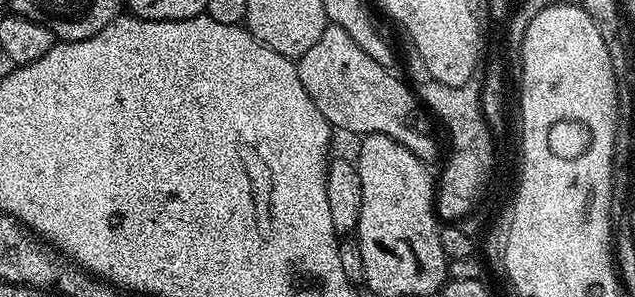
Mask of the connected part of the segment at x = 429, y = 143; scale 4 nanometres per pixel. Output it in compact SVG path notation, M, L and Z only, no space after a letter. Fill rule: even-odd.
M328 24L321 39L317 39L317 43L313 43L313 47L309 47L309 51L298 58L297 68L305 91L309 91L313 103L317 103L317 111L321 111L321 115L325 115L325 119L336 130L344 129L347 133L359 133L358 135L380 133L413 151L417 159L428 163L434 163L438 159L439 141L431 126L432 118L413 92L412 86L410 89L401 78L394 77L391 69L381 67L381 63L369 59L369 55L365 55L365 51L361 51L361 47L357 47L353 39L349 39L348 33L341 31L341 27Z

